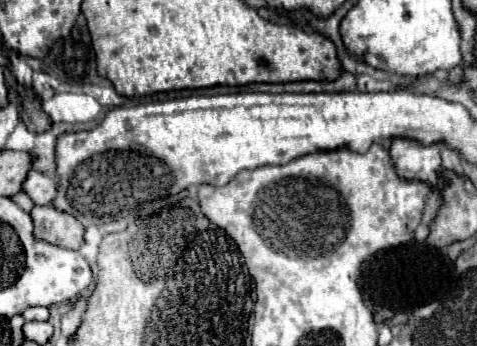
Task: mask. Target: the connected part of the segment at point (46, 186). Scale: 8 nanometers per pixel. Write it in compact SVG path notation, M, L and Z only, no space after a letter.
M31 170L23 184L23 190L33 198L35 204L51 204L57 196L57 180L39 170Z

